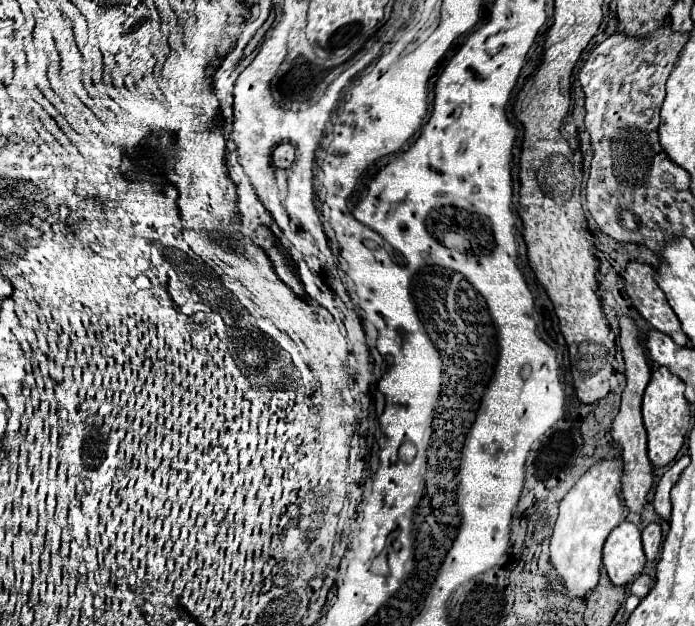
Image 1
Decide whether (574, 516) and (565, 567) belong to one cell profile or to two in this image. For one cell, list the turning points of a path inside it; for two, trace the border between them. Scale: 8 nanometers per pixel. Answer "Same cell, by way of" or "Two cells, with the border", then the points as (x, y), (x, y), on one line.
Same cell, by way of (567, 542)

